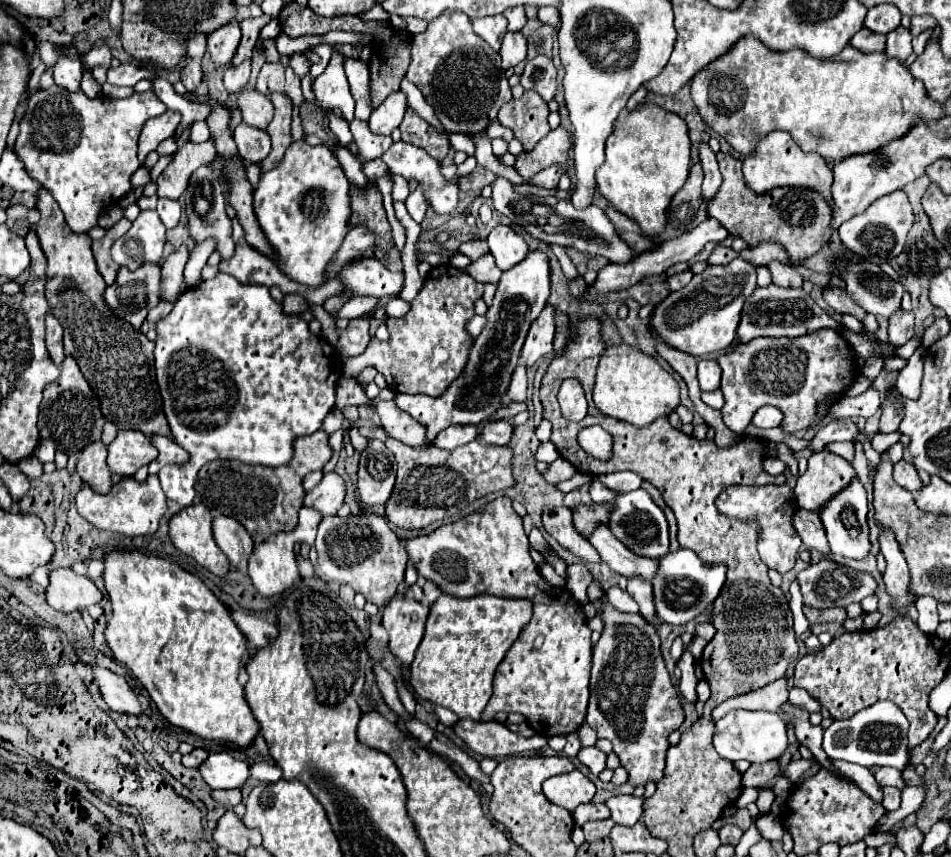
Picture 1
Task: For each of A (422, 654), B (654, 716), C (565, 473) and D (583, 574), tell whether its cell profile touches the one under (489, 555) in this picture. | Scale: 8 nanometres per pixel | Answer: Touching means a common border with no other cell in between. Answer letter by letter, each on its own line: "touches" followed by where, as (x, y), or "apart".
A: touches (511, 645)
B: touches (589, 683)
C: apart
D: touches (573, 596)

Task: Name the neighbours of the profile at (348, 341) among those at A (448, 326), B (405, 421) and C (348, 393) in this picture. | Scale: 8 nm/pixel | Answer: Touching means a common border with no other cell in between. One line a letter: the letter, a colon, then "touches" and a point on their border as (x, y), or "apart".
A: touches (358, 354)
B: apart
C: apart

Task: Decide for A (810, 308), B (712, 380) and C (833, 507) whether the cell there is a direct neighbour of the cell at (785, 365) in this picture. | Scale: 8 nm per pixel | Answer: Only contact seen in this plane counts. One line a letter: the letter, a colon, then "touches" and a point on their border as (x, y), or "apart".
A: touches (790, 337)
B: touches (720, 371)
C: apart

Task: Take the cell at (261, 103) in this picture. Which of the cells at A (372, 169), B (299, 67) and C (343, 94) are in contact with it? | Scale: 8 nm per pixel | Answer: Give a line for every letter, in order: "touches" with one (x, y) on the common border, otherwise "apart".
A: apart
B: apart
C: apart

